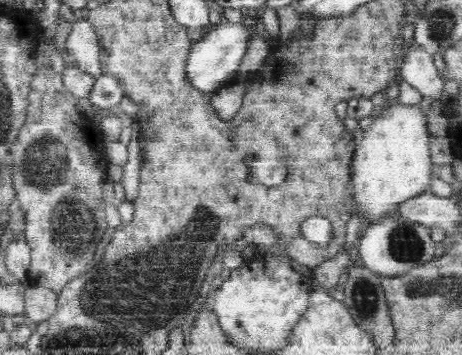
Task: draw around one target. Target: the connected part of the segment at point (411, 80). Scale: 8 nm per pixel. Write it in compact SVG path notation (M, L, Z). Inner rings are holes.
M415 41L408 47L401 64L403 81L417 89L424 98L446 100L442 89L444 80L433 62L433 54L426 53Z

